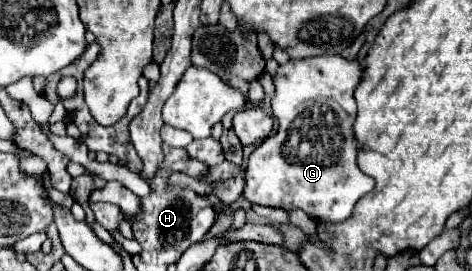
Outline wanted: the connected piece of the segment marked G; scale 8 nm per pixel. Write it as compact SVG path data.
M320 55L320 57L314 57L314 59L290 59L286 65L278 67L278 75L274 77L274 85L276 85L276 95L272 99L272 111L274 111L274 117L278 119L278 131L274 135L270 135L268 139L264 139L256 149L254 153L250 155L250 161L248 161L248 169L246 169L246 187L244 187L244 197L250 201L250 203L258 203L258 205L270 205L270 207L280 207L280 209L286 209L286 211L294 211L294 209L300 209L304 213L308 213L310 217L314 217L316 221L326 221L326 223L342 223L346 221L356 203L372 191L372 179L368 175L364 175L362 171L358 171L358 143L356 143L356 137L354 137L354 131L352 131L352 125L354 125L354 119L356 119L356 99L354 99L354 91L356 87L360 85L360 79L362 79L362 71L364 67L360 65L358 59L344 59L342 55Z

